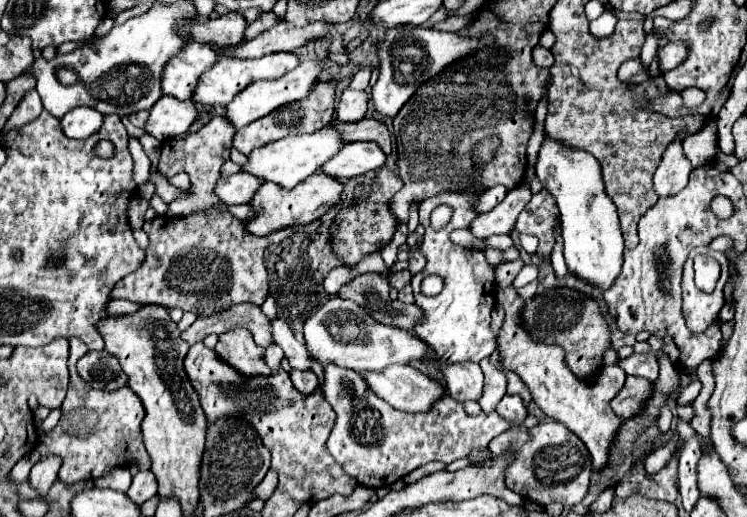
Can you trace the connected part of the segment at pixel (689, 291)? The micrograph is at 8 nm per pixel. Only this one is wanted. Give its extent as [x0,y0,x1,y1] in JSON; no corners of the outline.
[682,247,730,335]

